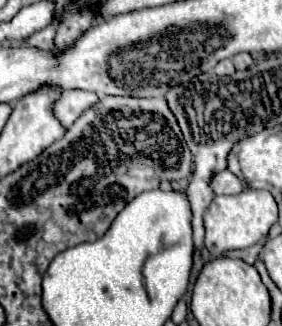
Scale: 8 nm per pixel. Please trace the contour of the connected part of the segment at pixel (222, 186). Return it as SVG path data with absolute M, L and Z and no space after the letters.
M230 170L220 172L220 176L216 176L212 186L214 186L216 194L240 194L240 192L248 190L248 186L238 176L234 176Z

